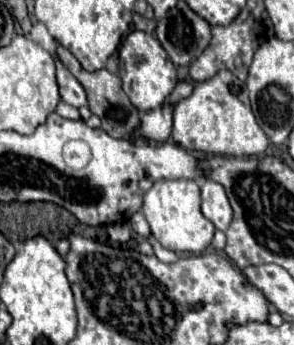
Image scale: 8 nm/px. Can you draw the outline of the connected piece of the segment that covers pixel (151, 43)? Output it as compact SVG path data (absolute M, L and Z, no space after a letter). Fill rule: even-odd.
M131 31L119 47L119 77L123 81L123 91L137 111L153 111L165 103L169 93L177 83L177 71L165 49L159 45L155 35L143 31Z

